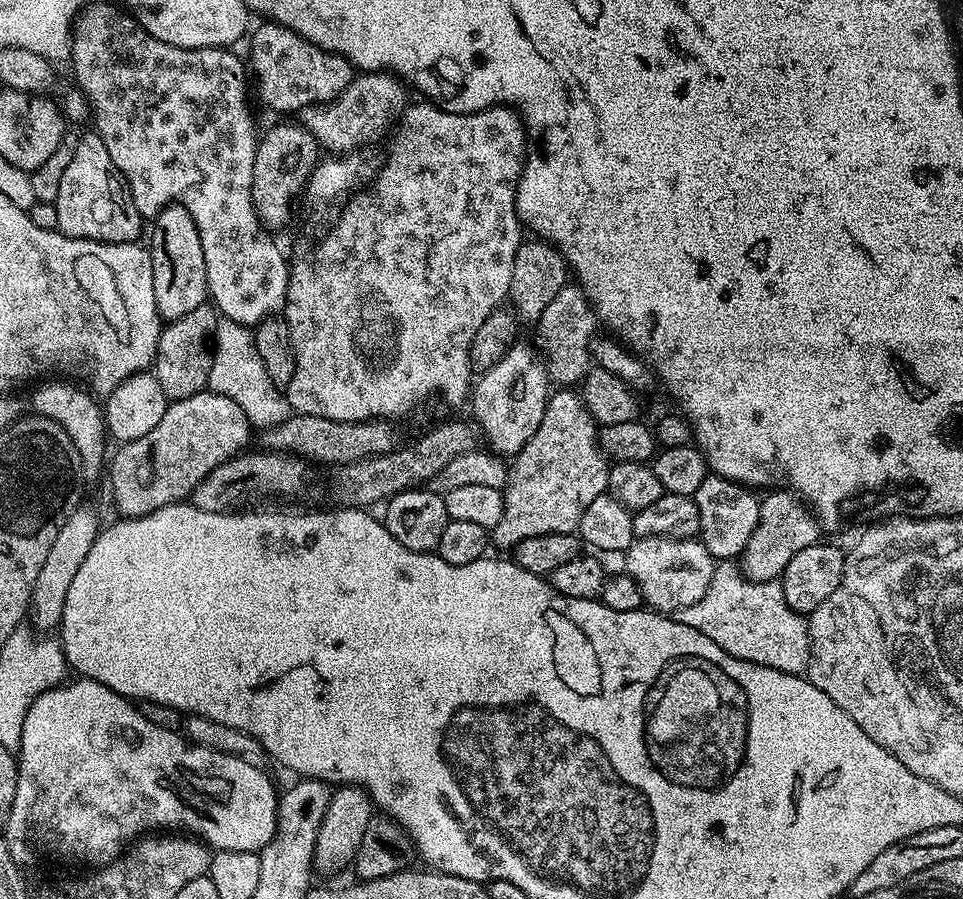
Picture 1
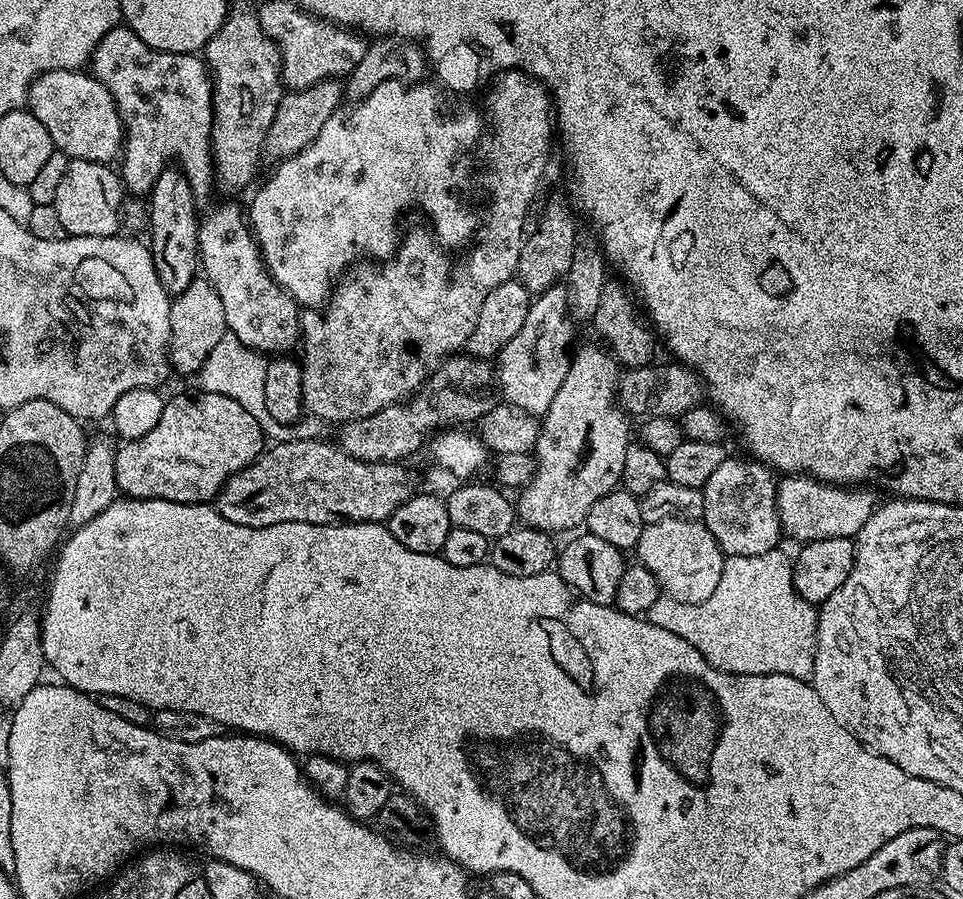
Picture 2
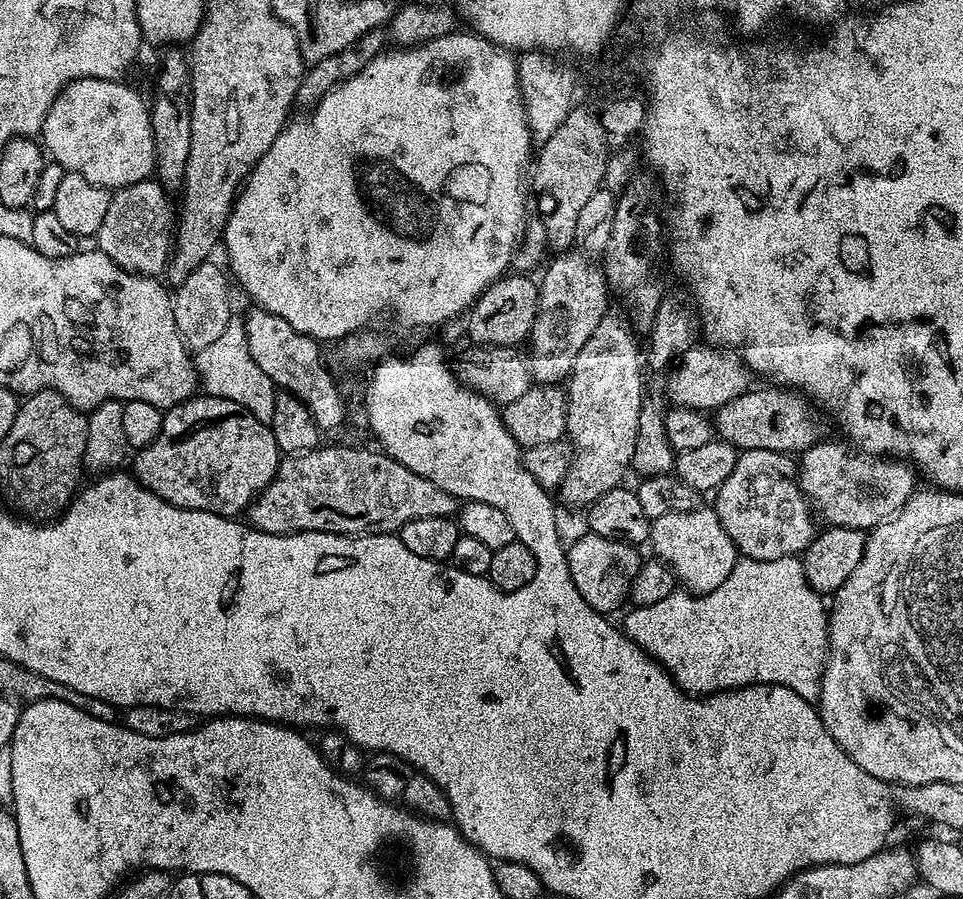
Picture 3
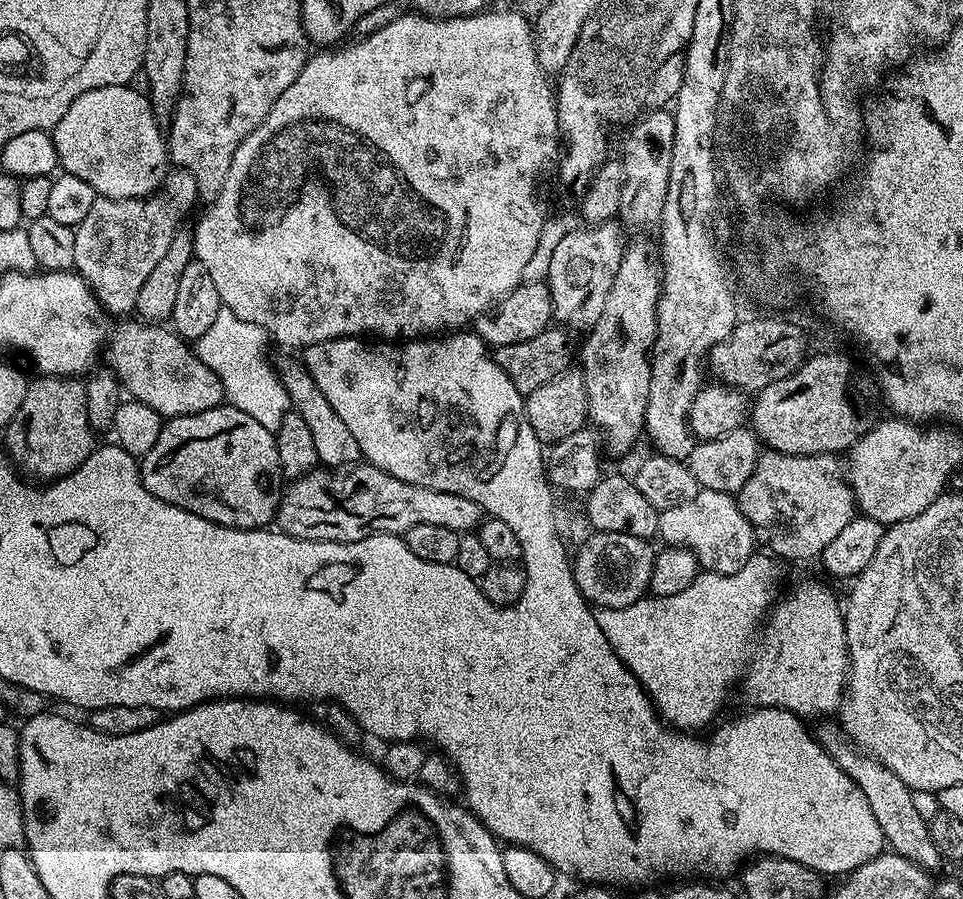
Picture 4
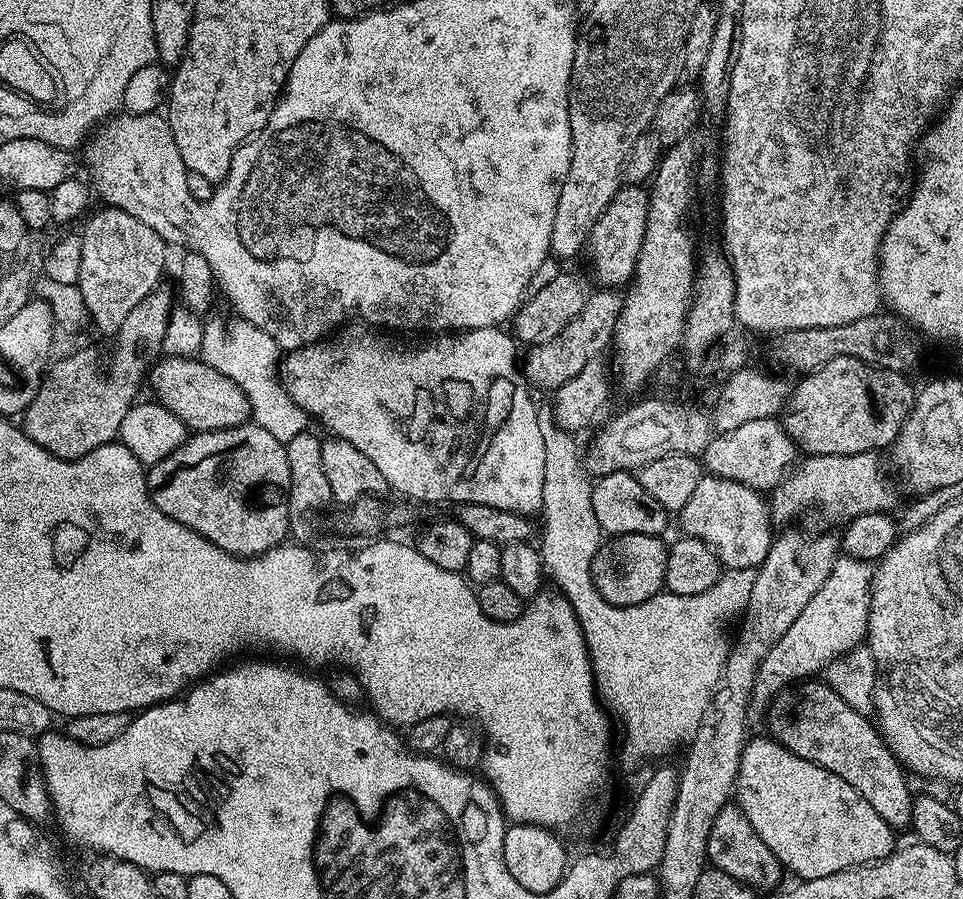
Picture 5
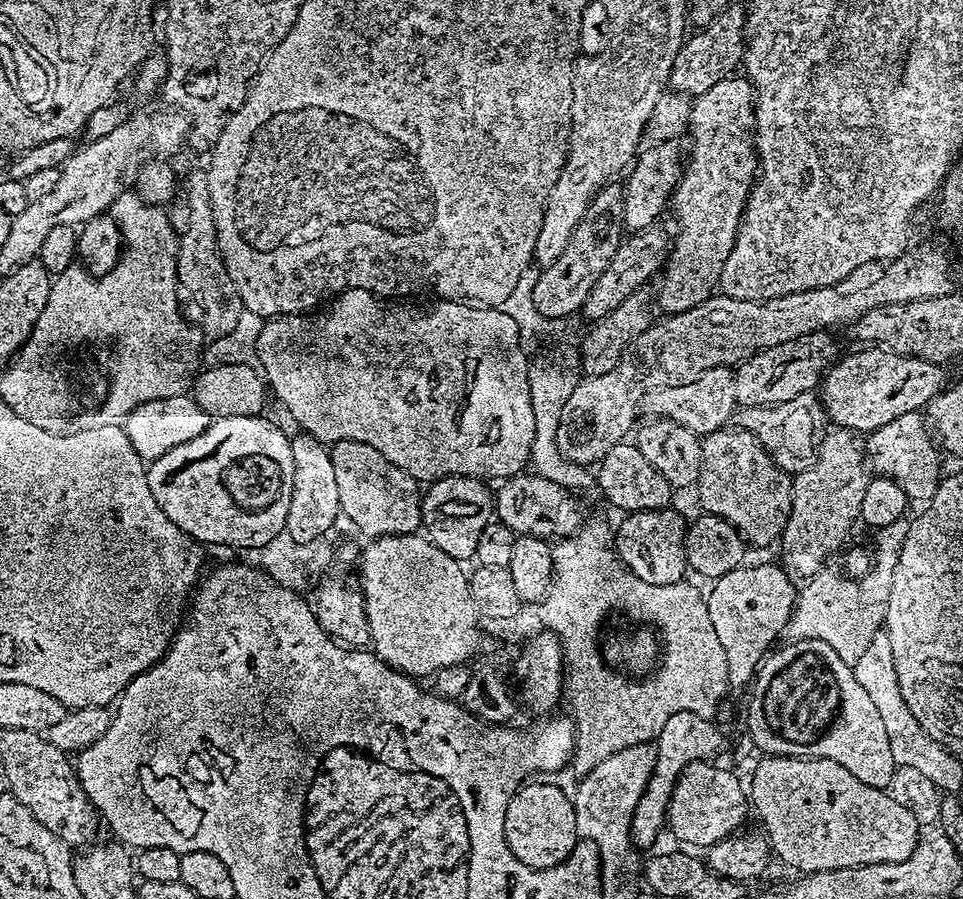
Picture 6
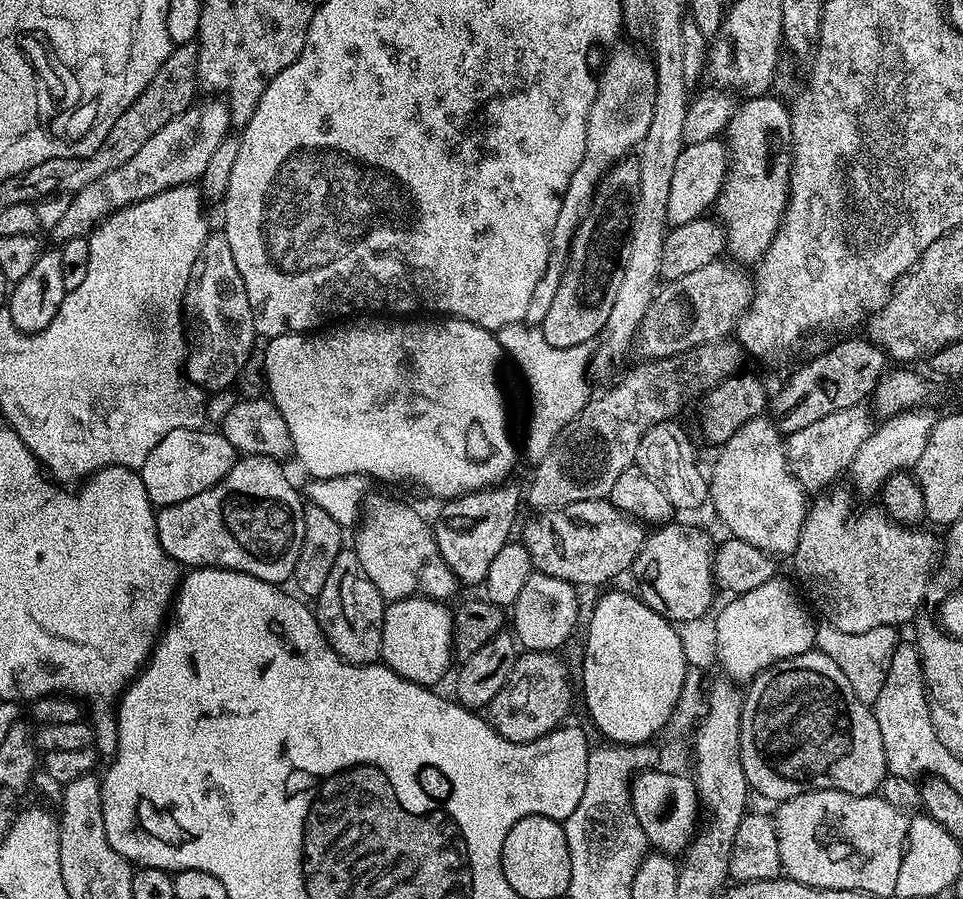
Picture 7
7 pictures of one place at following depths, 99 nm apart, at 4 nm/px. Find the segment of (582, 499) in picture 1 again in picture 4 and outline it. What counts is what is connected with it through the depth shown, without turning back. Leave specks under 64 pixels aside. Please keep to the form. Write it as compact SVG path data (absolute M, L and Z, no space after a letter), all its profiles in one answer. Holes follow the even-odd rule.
M657 241L629 243L618 266L618 274L614 274L614 286L610 286L602 318L598 318L595 326L585 335L588 337L584 340L584 349L578 352L578 360L584 363L582 373L588 399L587 419L602 430L603 439L607 443L609 440L616 452L630 451L644 432L646 402L650 398L650 353L656 341L661 279L662 265Z

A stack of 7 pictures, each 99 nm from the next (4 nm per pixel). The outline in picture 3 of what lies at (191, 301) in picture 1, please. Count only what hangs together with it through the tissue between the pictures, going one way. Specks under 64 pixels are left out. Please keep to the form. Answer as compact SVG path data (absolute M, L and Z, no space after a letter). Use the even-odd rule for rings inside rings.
M168 50L156 76L156 97L151 97L152 133L156 151L155 179L168 190L183 189L186 158L190 156L190 60L183 51Z

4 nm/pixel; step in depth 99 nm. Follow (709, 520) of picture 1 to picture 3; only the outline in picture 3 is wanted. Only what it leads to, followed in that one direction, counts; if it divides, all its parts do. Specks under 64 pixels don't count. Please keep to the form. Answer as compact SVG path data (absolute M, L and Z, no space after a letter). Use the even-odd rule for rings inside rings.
M740 452L730 478L716 489L714 499L718 522L730 534L737 553L749 560L800 556L818 531L814 509L800 489L797 461L786 452Z

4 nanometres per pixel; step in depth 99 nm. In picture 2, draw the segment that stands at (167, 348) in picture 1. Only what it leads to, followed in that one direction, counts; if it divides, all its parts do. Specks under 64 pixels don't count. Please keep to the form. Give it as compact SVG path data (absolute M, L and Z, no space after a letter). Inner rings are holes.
M196 277L180 296L172 300L169 344L171 369L184 376L197 375L214 346L227 332L221 298L205 277Z

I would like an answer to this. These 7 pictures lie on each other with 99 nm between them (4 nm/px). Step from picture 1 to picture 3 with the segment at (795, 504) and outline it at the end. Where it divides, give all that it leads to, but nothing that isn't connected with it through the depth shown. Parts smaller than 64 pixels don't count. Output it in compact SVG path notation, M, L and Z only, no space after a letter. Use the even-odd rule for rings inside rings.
M827 440L810 446L798 456L800 489L819 519L825 520L825 525L861 530L877 528L917 491L918 476L911 464L895 458L870 456L867 452L853 450L847 443L835 444Z

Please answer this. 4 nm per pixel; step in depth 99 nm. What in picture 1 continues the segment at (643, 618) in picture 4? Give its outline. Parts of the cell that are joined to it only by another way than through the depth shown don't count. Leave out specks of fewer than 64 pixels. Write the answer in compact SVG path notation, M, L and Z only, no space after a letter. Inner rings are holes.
M721 560L714 570L714 578L710 578L710 586L706 590L706 594L702 594L702 598L698 602L694 602L694 606L686 606L682 610L674 613L674 619L682 622L682 626L690 626L694 630L698 630L702 634L706 634L706 638L710 638L710 642L718 642L718 646L722 646L722 650L726 650L726 654L730 654L739 660L746 662L754 662L762 666L770 666L774 670L782 670L789 672L795 676L807 673L808 663L810 662L810 638L808 637L808 622L801 613L795 612L786 602L786 594L782 594L782 586L779 580L767 580L766 582L754 582L749 576L744 575L743 568L740 567L736 560Z

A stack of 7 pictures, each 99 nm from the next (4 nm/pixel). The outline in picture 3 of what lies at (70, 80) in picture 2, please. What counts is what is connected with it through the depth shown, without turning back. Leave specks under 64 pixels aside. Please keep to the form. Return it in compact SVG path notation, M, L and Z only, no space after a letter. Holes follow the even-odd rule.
M87 76L70 82L54 98L44 119L39 135L44 136L42 147L50 157L51 163L60 164L65 172L82 174L88 182L115 190L142 182L153 175L156 167L154 134L152 133L152 113L147 99L143 100L130 85L120 80L103 80Z

